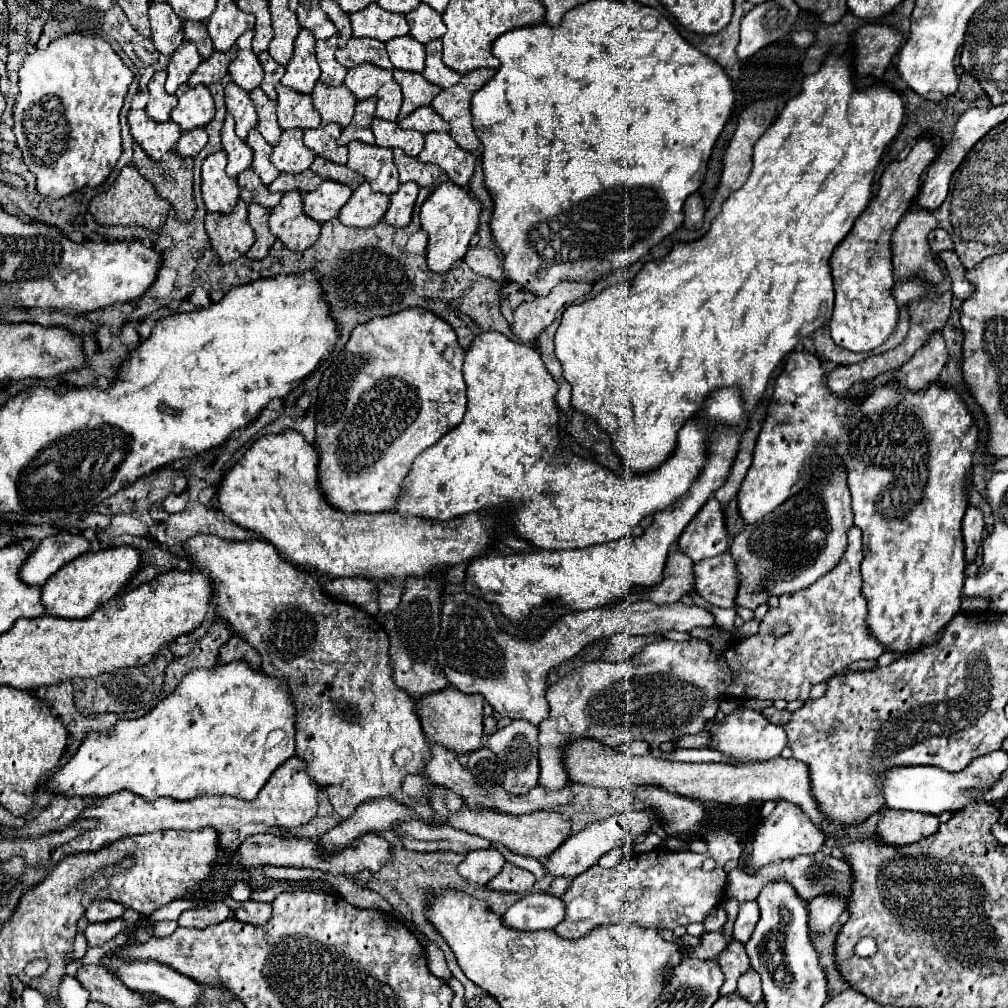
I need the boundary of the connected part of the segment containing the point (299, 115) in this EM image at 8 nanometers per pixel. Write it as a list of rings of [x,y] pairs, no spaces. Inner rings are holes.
[[[276,85],[278,93],[278,125],[280,129],[316,129],[320,127],[320,115],[314,109],[312,95],[300,95],[294,89]]]

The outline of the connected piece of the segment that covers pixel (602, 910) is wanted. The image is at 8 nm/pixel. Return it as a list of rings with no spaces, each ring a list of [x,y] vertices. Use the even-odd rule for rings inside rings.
[[[720,826],[704,827],[700,838],[706,840],[708,846],[708,851],[702,855],[694,851],[668,851],[666,847],[656,847],[640,855],[624,857],[612,869],[594,865],[574,877],[562,895],[566,917],[554,931],[564,939],[580,939],[600,925],[612,925],[618,921],[632,921],[640,927],[670,931],[680,925],[686,927],[690,923],[704,921],[710,909],[722,901],[726,887],[725,863],[738,860],[743,849],[739,838],[726,829],[720,829]],[[708,857],[714,857],[714,871],[702,869],[702,863]]]

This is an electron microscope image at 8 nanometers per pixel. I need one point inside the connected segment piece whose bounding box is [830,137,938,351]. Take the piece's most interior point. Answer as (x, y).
(865, 314)

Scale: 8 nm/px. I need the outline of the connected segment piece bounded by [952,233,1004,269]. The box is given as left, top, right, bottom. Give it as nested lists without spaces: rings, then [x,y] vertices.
[[[952,233],[952,241],[954,241],[954,251],[966,269],[972,269],[974,265],[984,261],[986,257],[996,255],[998,251],[1004,251],[1004,249],[998,249],[994,245],[980,245],[976,241],[962,241],[958,237],[958,233]]]

